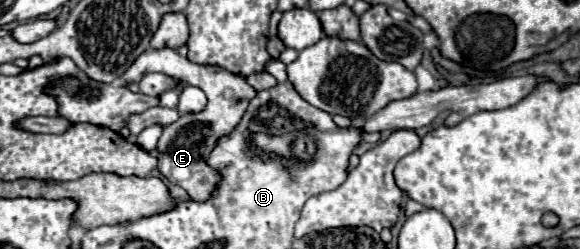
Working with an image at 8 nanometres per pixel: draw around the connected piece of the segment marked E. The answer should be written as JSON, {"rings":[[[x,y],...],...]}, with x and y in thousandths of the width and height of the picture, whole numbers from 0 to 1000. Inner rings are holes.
{"rings":[[[290,189],[272,197],[272,205],[269,197],[248,205],[228,253],[228,269],[210,301],[210,325],[221,333],[221,341],[241,333],[241,317],[252,293],[266,293],[266,285],[314,317],[324,341],[345,349],[359,382],[359,422],[355,422],[352,446],[345,446],[341,462],[331,462],[331,470],[310,470],[303,494],[290,502],[279,526],[279,550],[272,566],[272,687],[293,735],[317,751],[331,799],[352,807],[352,799],[362,791],[366,759],[372,751],[372,735],[379,719],[376,695],[352,655],[352,639],[366,606],[372,558],[383,550],[383,542],[393,542],[410,502],[414,470],[421,462],[421,446],[428,430],[428,406],[441,382],[441,365],[414,301],[403,301],[403,293],[397,293],[386,269],[376,269],[376,261],[328,253],[321,229],[310,229],[307,205],[290,197]]]}

